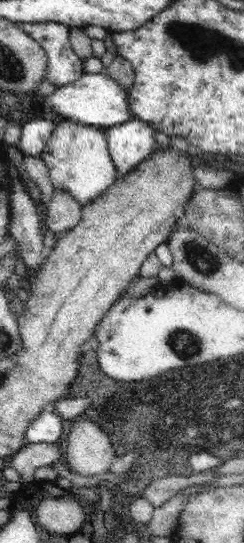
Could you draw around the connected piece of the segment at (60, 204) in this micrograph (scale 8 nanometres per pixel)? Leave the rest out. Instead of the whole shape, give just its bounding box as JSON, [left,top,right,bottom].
[44,190,82,236]

